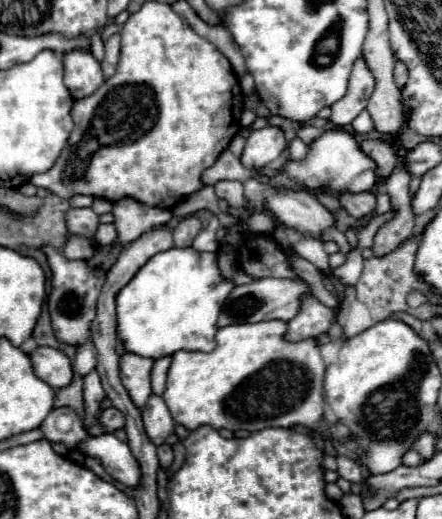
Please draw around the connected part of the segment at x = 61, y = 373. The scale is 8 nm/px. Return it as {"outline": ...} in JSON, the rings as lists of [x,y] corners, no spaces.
{"outline":[[[37,347],[29,353],[31,365],[35,375],[45,381],[53,389],[61,389],[71,383],[73,371],[71,371],[71,361],[67,355],[53,347]]]}

